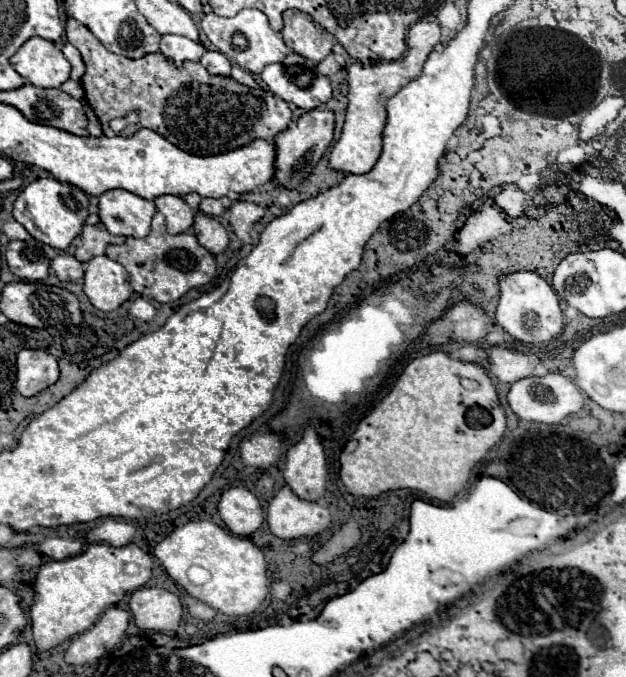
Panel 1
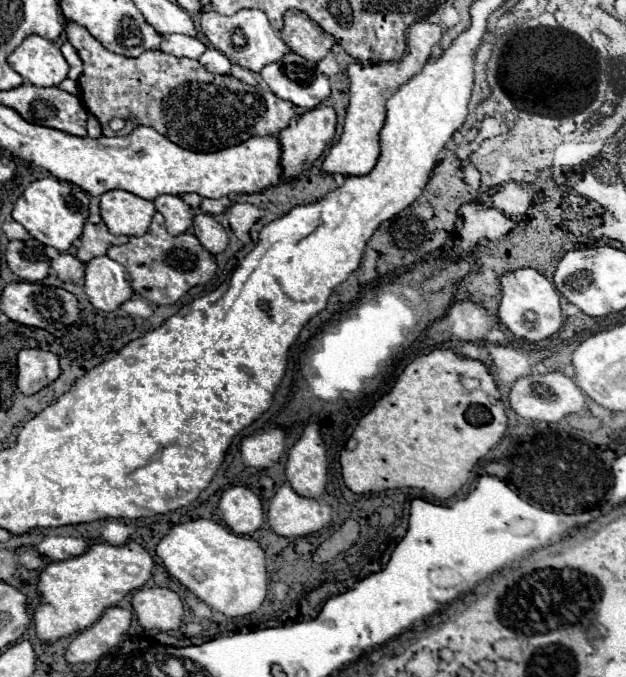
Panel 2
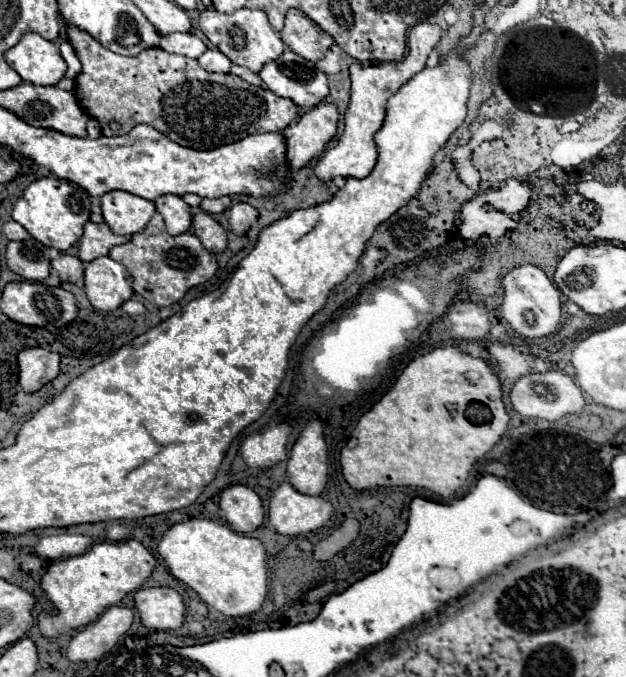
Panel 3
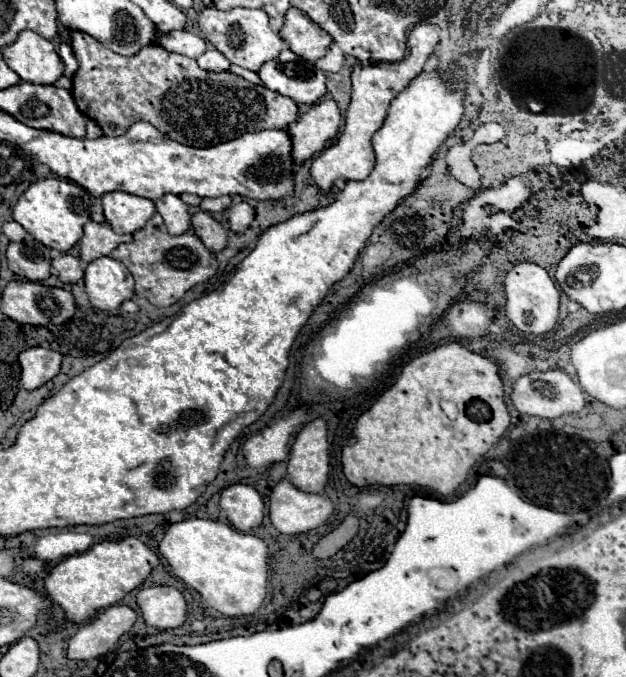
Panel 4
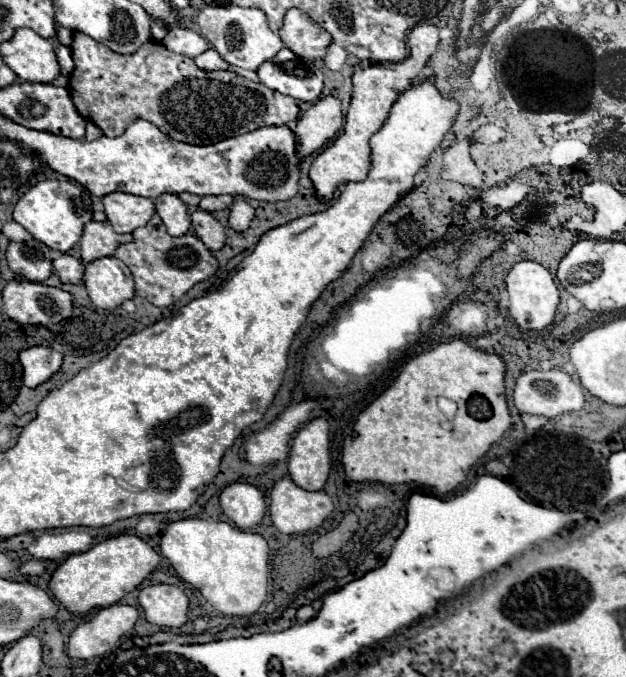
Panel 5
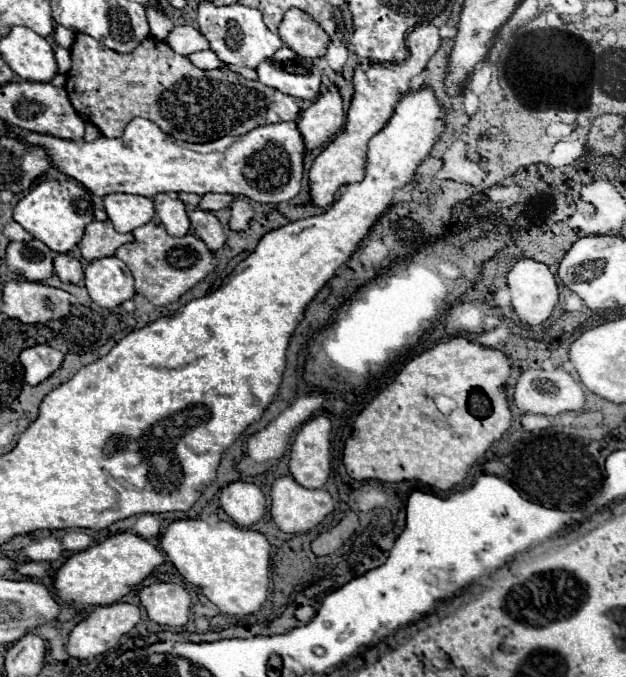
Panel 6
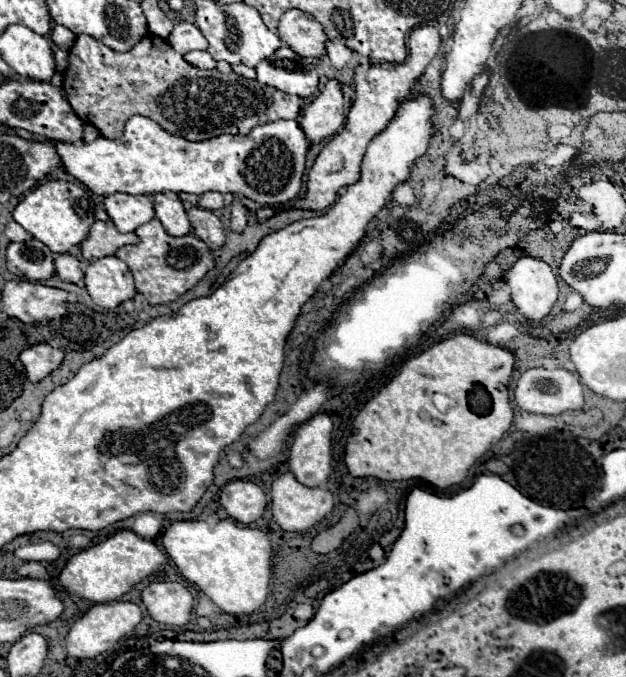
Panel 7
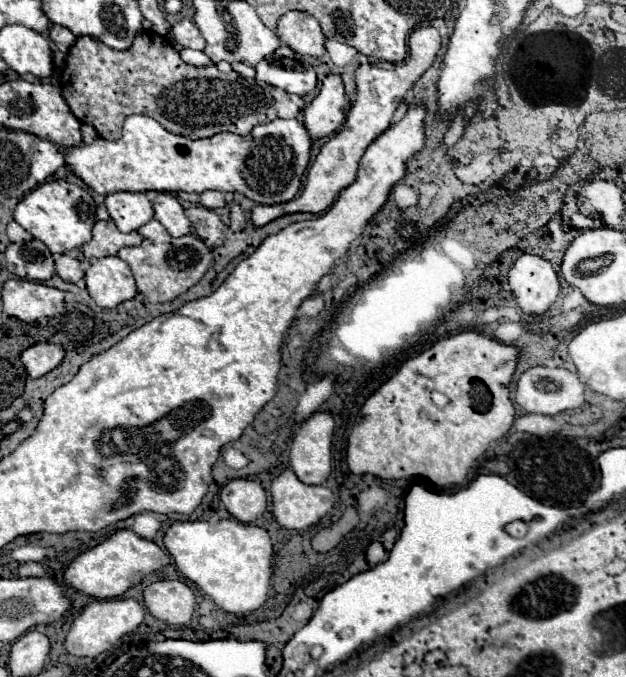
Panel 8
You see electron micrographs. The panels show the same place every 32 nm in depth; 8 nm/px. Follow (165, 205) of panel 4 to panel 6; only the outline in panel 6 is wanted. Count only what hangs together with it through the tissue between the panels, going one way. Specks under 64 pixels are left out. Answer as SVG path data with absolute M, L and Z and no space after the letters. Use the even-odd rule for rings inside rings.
M158 194L152 200L166 232L170 236L186 236L190 230L190 220L186 214L186 206L180 202L180 198L176 198L176 194Z

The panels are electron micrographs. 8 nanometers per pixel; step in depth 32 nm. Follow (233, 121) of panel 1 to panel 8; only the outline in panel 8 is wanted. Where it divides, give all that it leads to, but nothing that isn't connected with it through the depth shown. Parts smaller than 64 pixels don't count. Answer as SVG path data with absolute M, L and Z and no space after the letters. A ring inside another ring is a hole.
M152 30L136 34L128 50L114 50L100 40L80 36L60 70L60 86L72 114L80 122L92 124L98 136L110 142L120 138L122 122L130 114L146 114L168 132L188 138L208 138L218 132L244 136L256 124L276 120L276 116L296 118L304 108L304 100L298 94L242 78L234 70L224 74L216 64L200 68L186 64L172 44Z

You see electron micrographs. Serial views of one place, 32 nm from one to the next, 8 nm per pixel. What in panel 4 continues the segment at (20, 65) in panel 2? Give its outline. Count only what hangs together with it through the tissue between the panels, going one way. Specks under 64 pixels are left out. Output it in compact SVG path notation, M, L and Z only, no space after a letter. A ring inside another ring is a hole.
M22 30L14 44L2 48L2 56L22 80L32 84L54 84L64 72L54 44L32 30Z

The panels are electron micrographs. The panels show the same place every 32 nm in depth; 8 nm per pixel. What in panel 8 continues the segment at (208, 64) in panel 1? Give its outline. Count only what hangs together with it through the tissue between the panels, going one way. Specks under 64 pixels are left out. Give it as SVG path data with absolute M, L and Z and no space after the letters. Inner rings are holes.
M182 48L182 50L180 50L180 58L182 58L186 64L192 64L192 66L206 66L206 64L210 64L208 56L204 56L202 52L192 50L192 48Z

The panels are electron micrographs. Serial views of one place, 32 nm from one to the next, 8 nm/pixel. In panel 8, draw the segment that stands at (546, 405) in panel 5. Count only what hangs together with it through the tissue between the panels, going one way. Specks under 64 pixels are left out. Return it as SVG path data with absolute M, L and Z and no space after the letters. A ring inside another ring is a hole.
M534 366L520 376L516 392L514 392L514 400L526 412L558 414L564 410L580 408L584 404L584 382L580 380L580 376L576 372L570 372L566 368Z

